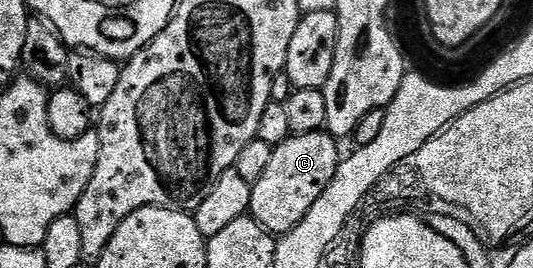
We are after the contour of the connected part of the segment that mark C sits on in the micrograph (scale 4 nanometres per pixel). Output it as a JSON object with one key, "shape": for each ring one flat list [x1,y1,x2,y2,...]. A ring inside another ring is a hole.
{"shape":[[313,131,303,135,291,135,279,147,274,148,272,162,260,181,252,184,252,201,249,214,265,231,275,237,281,237,296,229,300,221,316,205,316,200,324,189,336,177,336,169,340,162,338,155,339,140,329,131]]}

